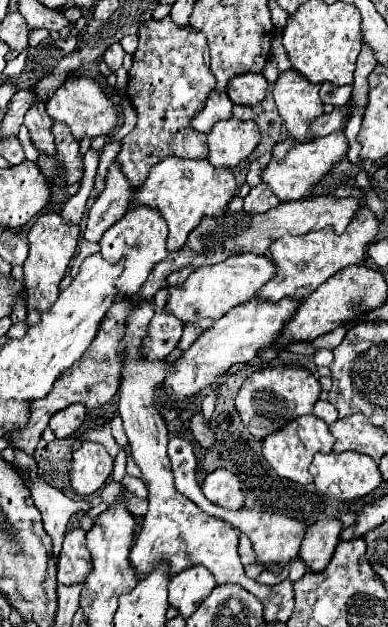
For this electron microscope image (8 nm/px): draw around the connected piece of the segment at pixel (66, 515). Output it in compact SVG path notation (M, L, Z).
M16 450L16 462L20 464L20 468L28 468L30 470L32 478L26 484L30 486L32 498L36 502L36 508L42 514L44 530L52 538L52 556L58 558L60 546L62 546L62 540L64 540L64 532L66 532L66 524L68 524L70 516L74 512L80 512L80 510L87 512L92 508L92 505L84 500L70 500L66 494L62 494L60 490L52 488L44 480L40 480L38 472L36 472L34 458L26 456L22 450Z

